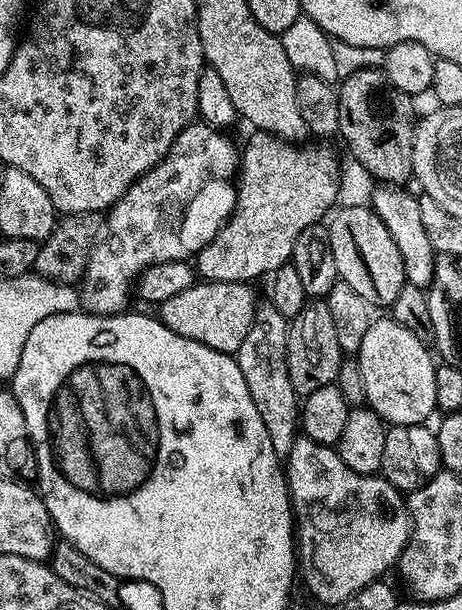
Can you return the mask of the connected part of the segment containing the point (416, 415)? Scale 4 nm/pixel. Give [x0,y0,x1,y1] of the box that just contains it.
[358,317,436,427]

